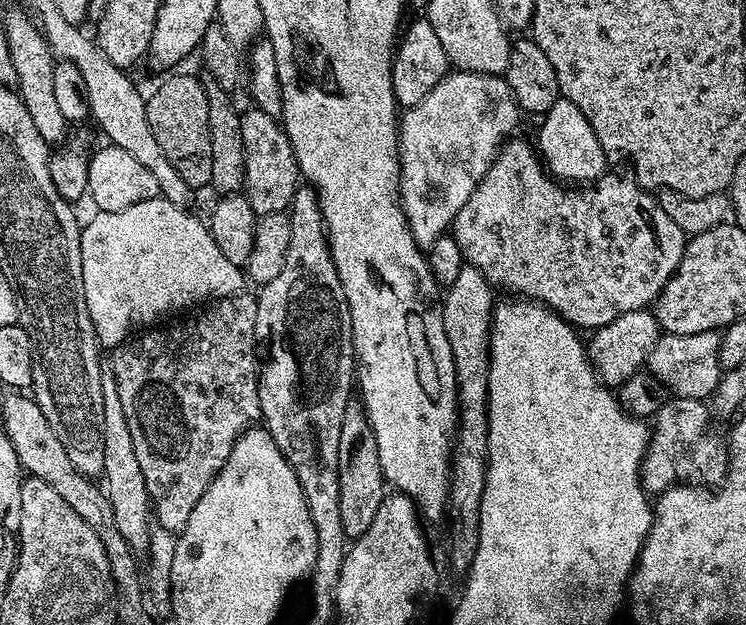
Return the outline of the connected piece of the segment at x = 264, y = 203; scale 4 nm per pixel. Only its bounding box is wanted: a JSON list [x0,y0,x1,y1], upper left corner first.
[241,106,301,217]

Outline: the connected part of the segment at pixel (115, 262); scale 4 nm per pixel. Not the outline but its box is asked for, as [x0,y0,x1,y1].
[81,198,245,349]

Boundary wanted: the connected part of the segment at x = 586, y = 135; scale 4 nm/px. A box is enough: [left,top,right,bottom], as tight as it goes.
[538,98,610,182]

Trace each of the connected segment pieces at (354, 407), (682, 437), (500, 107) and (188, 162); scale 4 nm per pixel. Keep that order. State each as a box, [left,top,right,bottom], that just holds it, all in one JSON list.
[[338,398,386,538],[640,397,728,496],[399,71,522,250],[146,76,212,190]]

